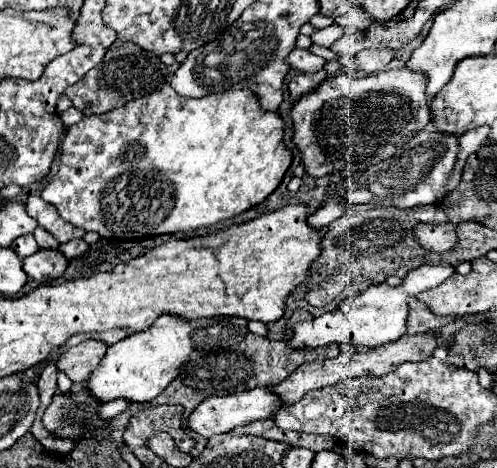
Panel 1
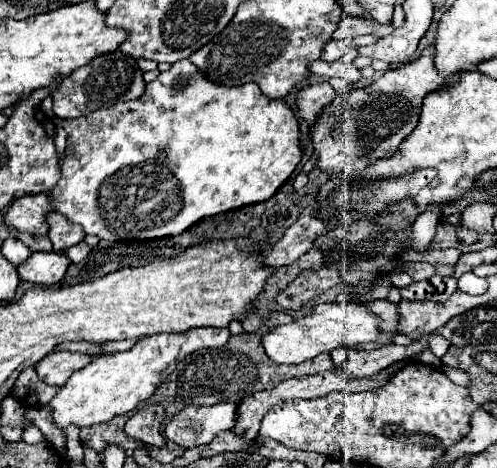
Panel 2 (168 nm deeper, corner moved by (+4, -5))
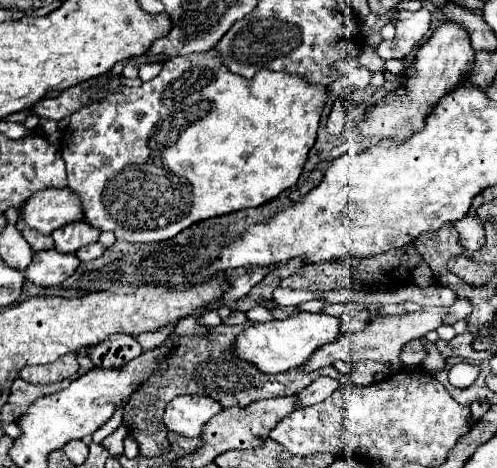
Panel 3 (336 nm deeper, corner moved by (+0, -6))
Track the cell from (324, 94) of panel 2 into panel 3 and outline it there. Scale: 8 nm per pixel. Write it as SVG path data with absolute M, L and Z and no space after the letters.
M337 100L335 106L333 106L333 110L331 110L331 116L327 120L327 132L331 136L341 136L343 134L343 130L345 130L345 114L347 112L345 112L343 102Z

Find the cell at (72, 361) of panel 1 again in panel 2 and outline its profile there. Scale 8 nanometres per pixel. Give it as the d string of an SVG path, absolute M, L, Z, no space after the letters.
M61 351L61 353L49 353L39 361L37 365L37 375L41 381L53 387L63 387L65 381L79 369L91 363L91 355L85 353L71 353L71 351Z

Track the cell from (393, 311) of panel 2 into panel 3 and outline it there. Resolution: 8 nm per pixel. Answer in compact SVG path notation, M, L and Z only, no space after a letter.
M331 304L331 306L321 308L321 312L339 318L341 320L341 328L343 328L341 332L361 330L361 326L367 324L369 318L371 318L371 314L359 304Z

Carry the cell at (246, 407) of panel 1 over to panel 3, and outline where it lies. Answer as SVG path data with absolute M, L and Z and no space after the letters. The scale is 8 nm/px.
M179 396L167 404L163 422L169 430L181 436L199 438L201 426L205 426L207 420L219 412L221 404L207 396Z

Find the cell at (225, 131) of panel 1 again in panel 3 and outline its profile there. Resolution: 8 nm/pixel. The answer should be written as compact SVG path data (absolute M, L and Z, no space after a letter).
M217 48L199 52L199 54L169 58L163 62L159 76L155 76L149 82L143 82L139 88L127 88L127 86L119 88L117 92L105 96L103 100L87 104L79 108L75 114L71 114L71 122L61 138L61 154L67 164L69 188L75 190L77 196L81 198L81 204L85 210L85 222L89 222L91 226L99 230L111 230L117 236L117 240L139 242L139 244L169 240L195 222L223 216L223 214L237 212L237 210L245 210L245 208L253 208L253 206L261 206L273 200L275 196L279 196L283 190L295 186L303 170L303 164L307 160L307 154L311 146L315 144L319 116L323 112L327 96L329 96L329 86L311 84L301 76L295 76L289 72L273 72L269 68L263 68L261 72L257 72L253 80L245 80L243 76L229 72Z

